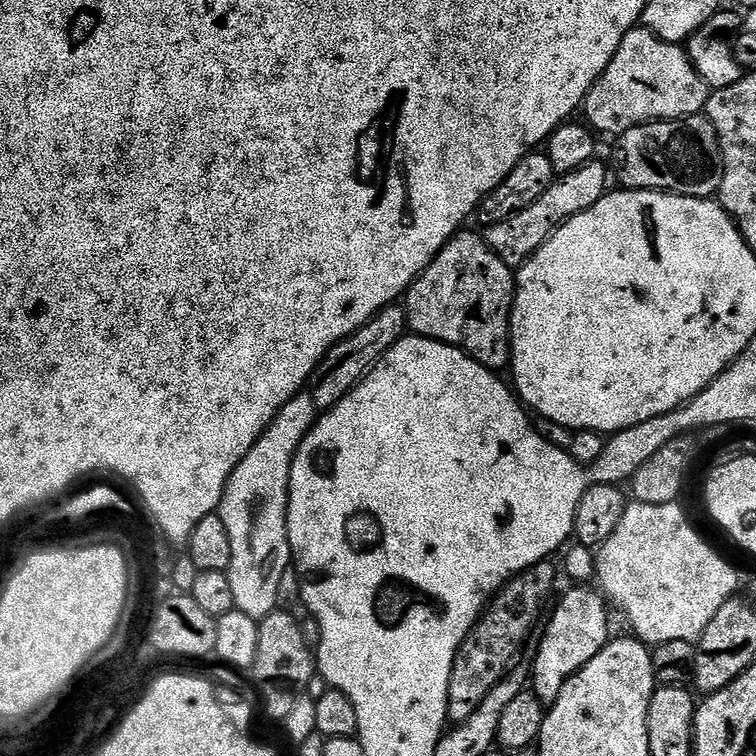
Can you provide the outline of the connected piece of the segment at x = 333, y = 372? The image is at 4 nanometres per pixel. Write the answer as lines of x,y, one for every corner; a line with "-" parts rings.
399,303
389,304
374,318
370,318
370,322
363,324
358,331
350,333
345,340
334,345
312,373
310,395
314,406
318,410
327,410
342,402
342,398
348,396
348,393
363,380
365,374
382,359
386,350
390,350
400,341
405,332
405,309

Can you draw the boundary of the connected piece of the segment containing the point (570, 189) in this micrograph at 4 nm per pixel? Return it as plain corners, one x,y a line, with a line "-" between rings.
594,158
589,164
583,164
578,170
557,175
556,181
538,198
538,202
530,202
526,210
518,210
510,218
497,224
487,225
483,238
494,254
502,258
509,268
516,270
525,264
536,251
547,242
570,218
582,214
582,210
590,210
594,202
598,202
609,191
608,168
599,164
599,159

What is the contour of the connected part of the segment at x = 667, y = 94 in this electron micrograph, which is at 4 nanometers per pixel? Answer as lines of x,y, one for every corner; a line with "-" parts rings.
637,26
628,31
626,38
622,38
622,46
618,46
610,66
606,66
584,99
582,112
588,115
587,123
597,133
619,134
639,124
653,124
656,120
674,121
699,117
707,109
709,95
708,85
696,72
696,67
681,45
668,44
665,40
659,40
647,28

